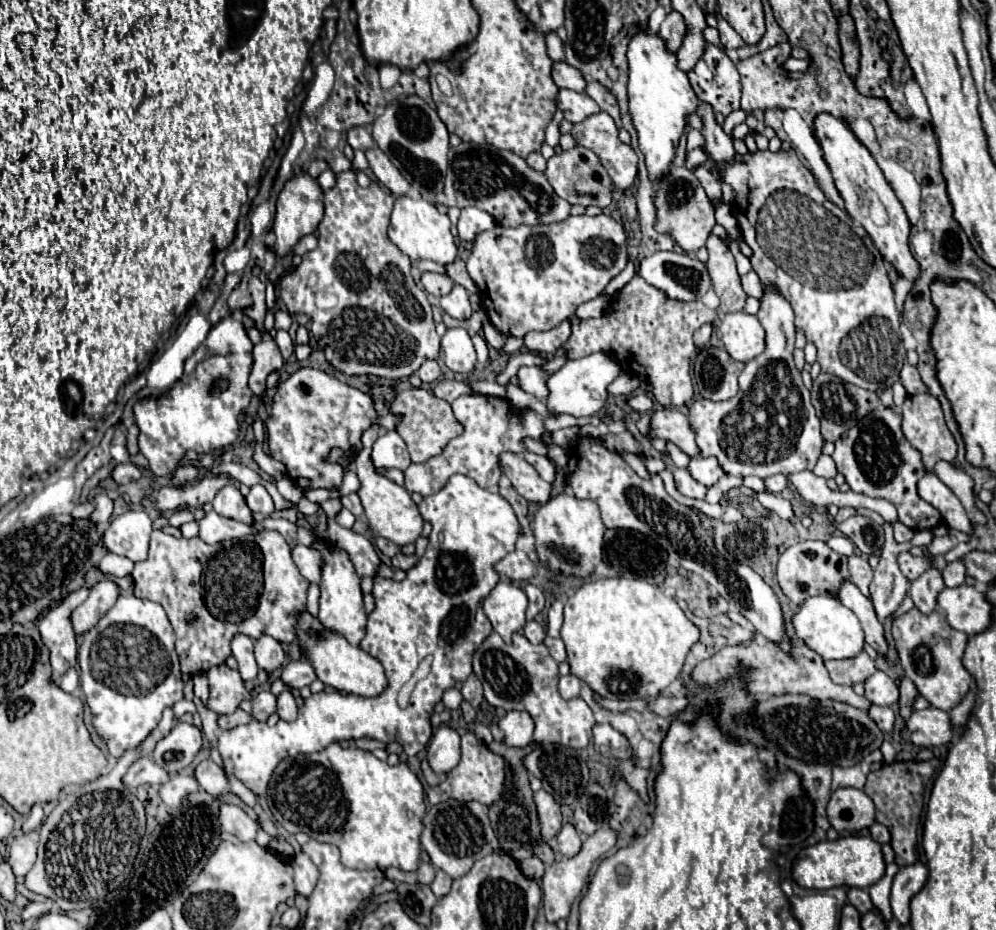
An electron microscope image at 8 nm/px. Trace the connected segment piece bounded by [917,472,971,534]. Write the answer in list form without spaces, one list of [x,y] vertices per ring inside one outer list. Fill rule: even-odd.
[[[927,472],[919,480],[917,488],[919,488],[919,496],[941,512],[947,526],[951,526],[959,532],[965,532],[965,534],[971,532],[971,520],[969,520],[965,508],[961,506],[959,498],[933,472]]]

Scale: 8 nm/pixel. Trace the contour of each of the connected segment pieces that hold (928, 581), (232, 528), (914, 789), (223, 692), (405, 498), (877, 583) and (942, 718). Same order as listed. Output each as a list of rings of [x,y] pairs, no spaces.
[[[929,568],[925,570],[919,578],[915,578],[911,582],[911,588],[909,588],[909,596],[913,598],[915,606],[921,610],[921,612],[933,612],[935,606],[937,606],[937,594],[945,588],[943,584],[943,578],[941,578],[941,572],[935,570],[935,568]]]
[[[209,512],[205,514],[201,520],[197,520],[199,524],[199,538],[207,544],[217,544],[221,540],[238,539],[241,536],[251,534],[251,526],[219,516],[217,512]]]
[[[893,762],[877,772],[869,772],[865,794],[875,802],[875,820],[889,828],[895,864],[899,868],[917,862],[917,826],[923,812],[923,778],[931,778],[937,764],[931,762]]]
[[[219,664],[207,670],[207,678],[211,692],[207,706],[217,714],[235,712],[241,700],[251,700],[251,692],[245,688],[241,674],[227,664]]]
[[[371,426],[369,430],[363,432],[363,448],[355,460],[355,472],[359,476],[359,482],[361,482],[361,488],[359,488],[359,498],[361,498],[361,504],[365,508],[365,516],[367,516],[367,530],[371,532],[373,538],[377,536],[383,536],[391,542],[395,542],[397,546],[403,546],[403,544],[409,544],[409,542],[415,542],[419,536],[421,536],[421,528],[423,528],[423,518],[417,510],[417,504],[411,500],[409,492],[403,488],[403,486],[397,486],[395,482],[391,482],[387,476],[381,476],[377,474],[377,470],[373,468],[371,460],[369,460],[369,448],[373,444],[373,440],[377,440],[379,436],[379,428],[377,426]]]
[[[885,522],[883,530],[885,530],[885,546],[881,548],[881,560],[879,566],[875,568],[875,576],[871,582],[871,600],[879,620],[891,616],[907,594],[909,580],[901,574],[897,566],[897,554],[914,546],[926,547],[934,537],[930,530],[923,530],[915,532],[910,542],[897,544],[893,540],[893,524]]]
[[[925,708],[913,712],[901,728],[901,738],[919,748],[931,748],[947,744],[953,738],[949,714],[939,708]]]

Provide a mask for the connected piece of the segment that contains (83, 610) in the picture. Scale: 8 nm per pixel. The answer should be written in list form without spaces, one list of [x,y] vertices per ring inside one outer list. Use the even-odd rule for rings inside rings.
[[[101,580],[91,590],[83,604],[71,612],[71,624],[75,634],[85,636],[99,620],[113,608],[119,598],[119,586],[113,580]]]

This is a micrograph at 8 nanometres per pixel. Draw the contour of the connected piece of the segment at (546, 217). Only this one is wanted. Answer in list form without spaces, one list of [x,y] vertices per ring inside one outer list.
[[[461,142],[459,146],[453,146],[449,150],[449,170],[447,170],[447,180],[445,188],[441,194],[435,196],[435,206],[475,206],[479,210],[489,212],[499,226],[521,226],[521,224],[555,224],[571,214],[571,204],[563,198],[559,198],[553,190],[553,186],[547,182],[547,178],[541,172],[535,172],[527,166],[527,162],[507,150],[493,148],[491,144],[473,144],[473,142]]]

